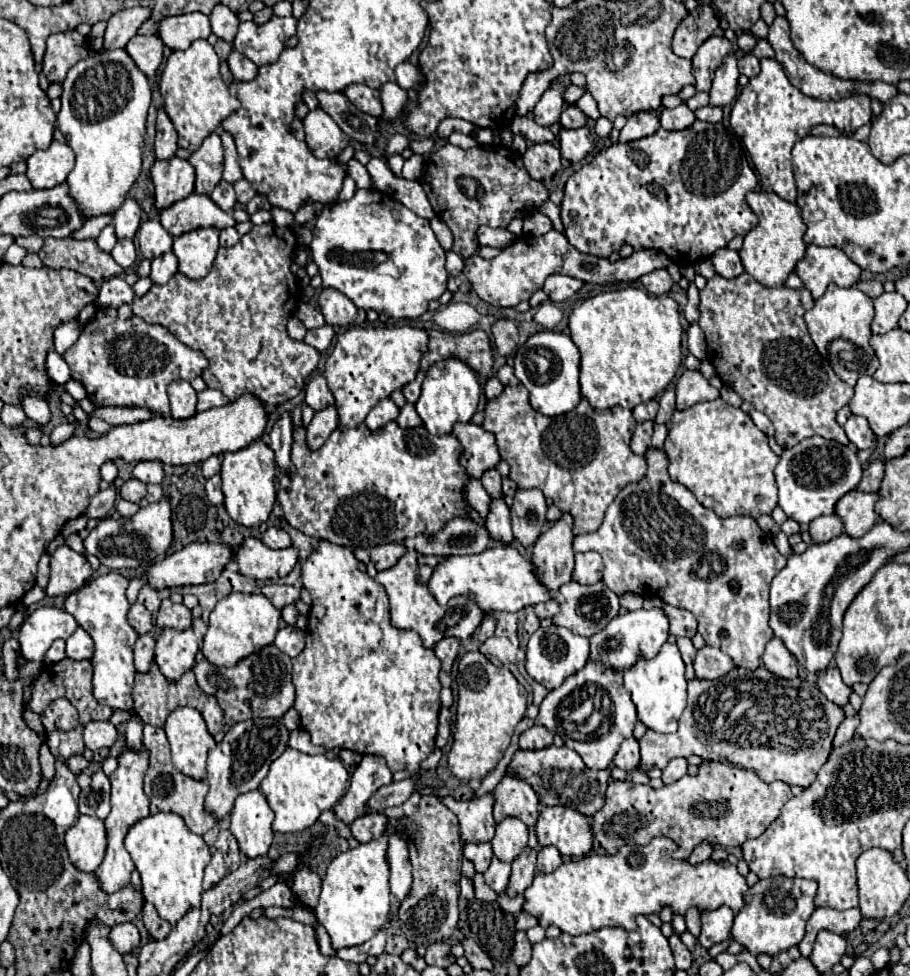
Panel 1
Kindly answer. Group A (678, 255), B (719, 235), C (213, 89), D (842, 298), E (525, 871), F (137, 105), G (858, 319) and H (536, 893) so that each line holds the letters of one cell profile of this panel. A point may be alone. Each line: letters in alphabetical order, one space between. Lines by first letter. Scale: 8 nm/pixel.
A B
C
D G
E
F
H

